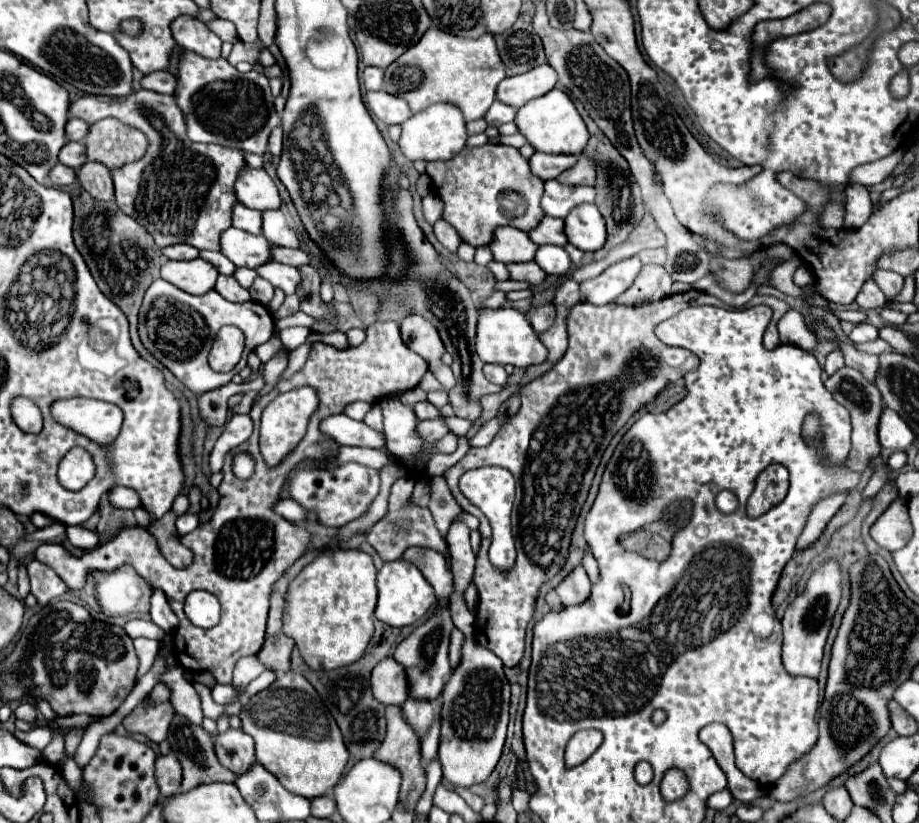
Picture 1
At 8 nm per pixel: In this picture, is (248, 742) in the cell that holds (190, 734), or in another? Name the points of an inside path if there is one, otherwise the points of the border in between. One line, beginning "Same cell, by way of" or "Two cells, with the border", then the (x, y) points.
Two cells, with the border (214, 737), (214, 749), (218, 761), (226, 769), (233, 771), (239, 776)

